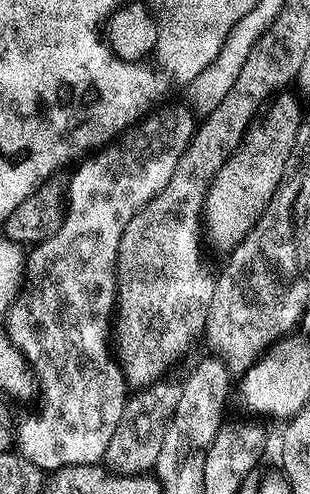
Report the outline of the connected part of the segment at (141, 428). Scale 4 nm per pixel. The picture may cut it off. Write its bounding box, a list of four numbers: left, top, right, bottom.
[104,373,184,475]

